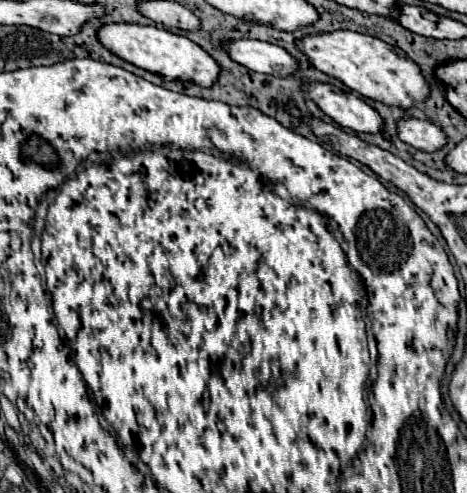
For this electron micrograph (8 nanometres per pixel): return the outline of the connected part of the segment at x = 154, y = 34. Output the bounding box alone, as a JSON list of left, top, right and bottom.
[98,23,220,87]

